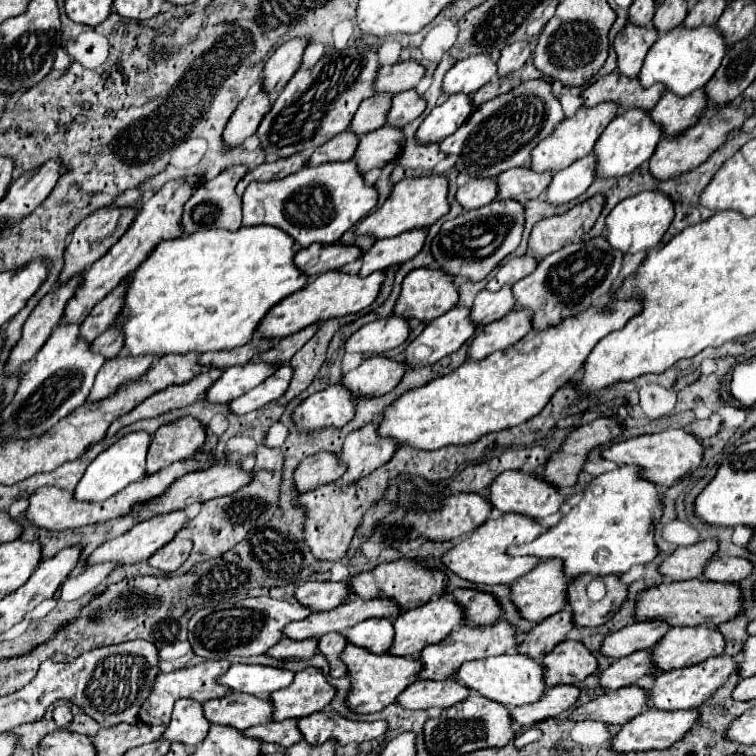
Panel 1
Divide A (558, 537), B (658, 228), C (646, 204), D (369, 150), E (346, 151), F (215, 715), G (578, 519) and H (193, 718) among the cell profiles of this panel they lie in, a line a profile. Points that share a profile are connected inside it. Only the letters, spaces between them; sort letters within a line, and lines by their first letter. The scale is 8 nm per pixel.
A G
B C
D
E
F
H

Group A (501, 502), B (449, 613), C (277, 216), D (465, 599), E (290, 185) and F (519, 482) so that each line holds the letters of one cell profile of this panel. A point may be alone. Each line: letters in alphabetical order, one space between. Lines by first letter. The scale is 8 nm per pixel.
A F
B
C E
D

